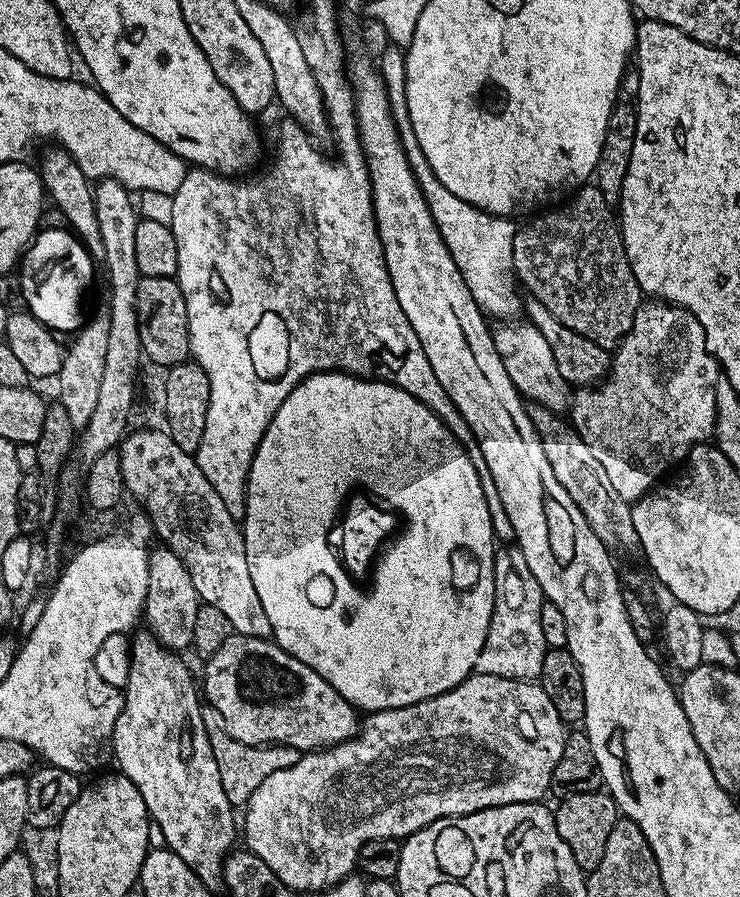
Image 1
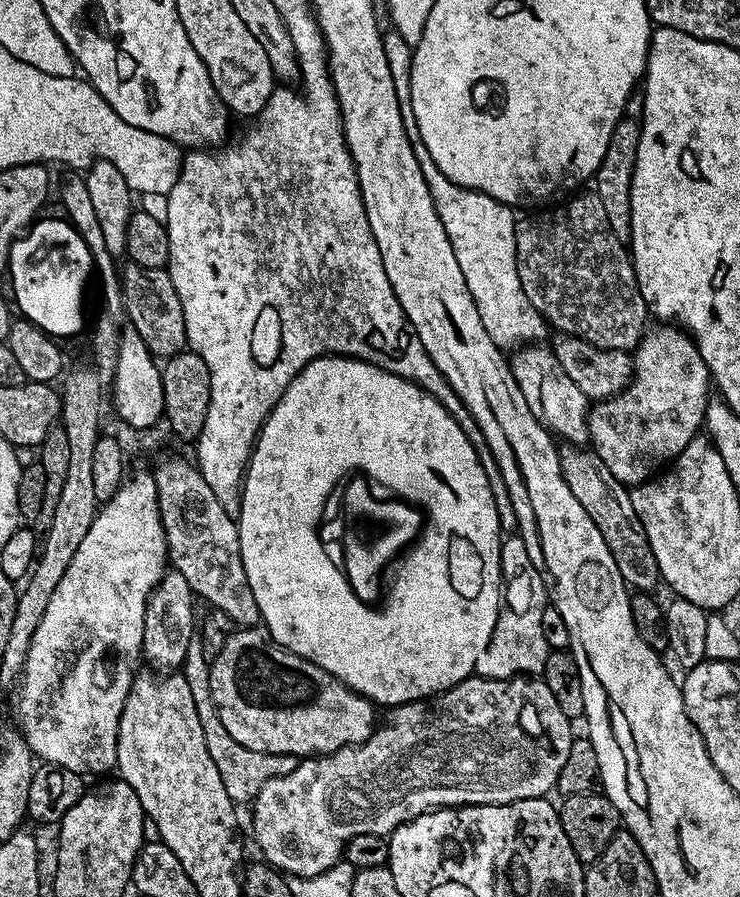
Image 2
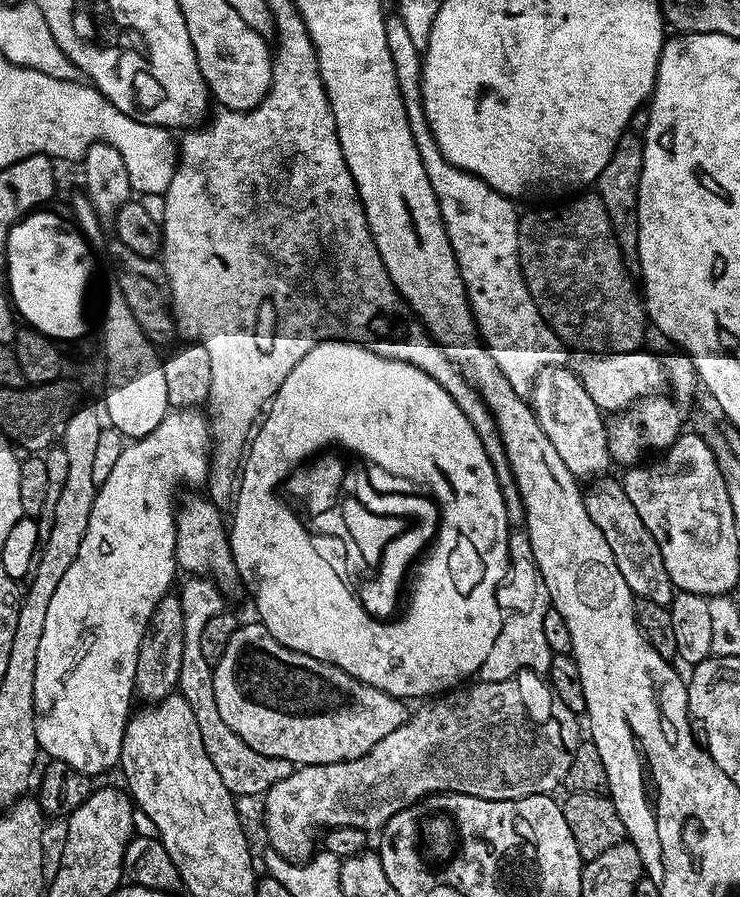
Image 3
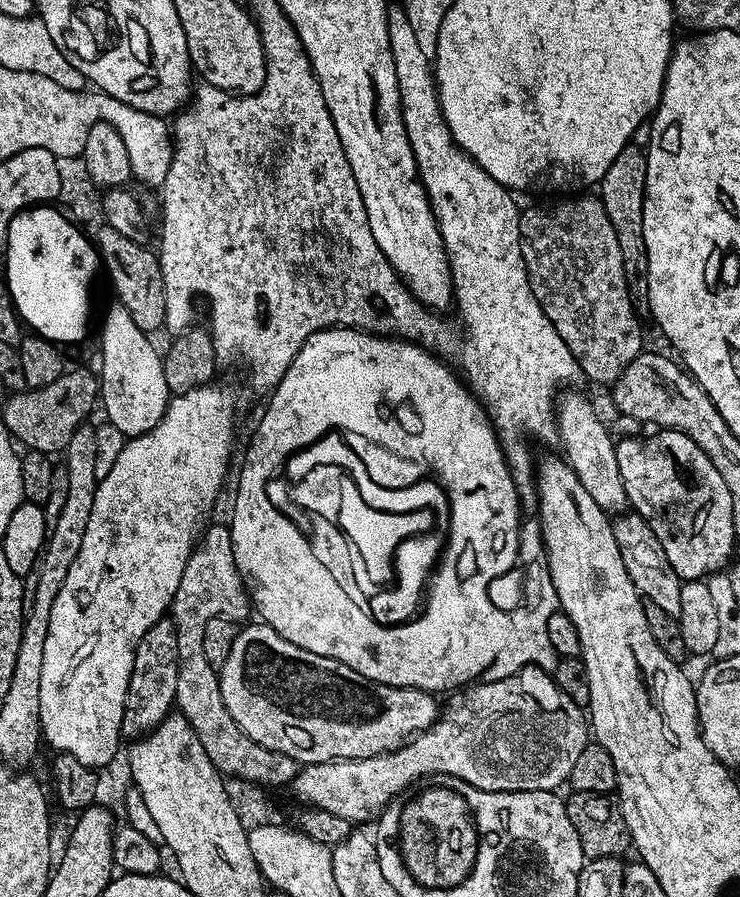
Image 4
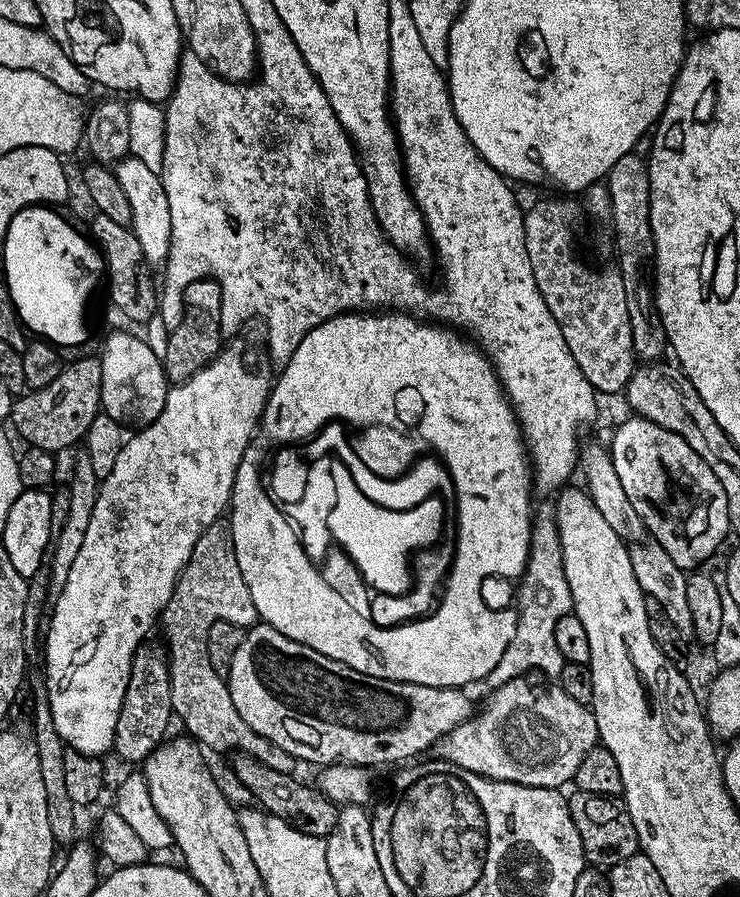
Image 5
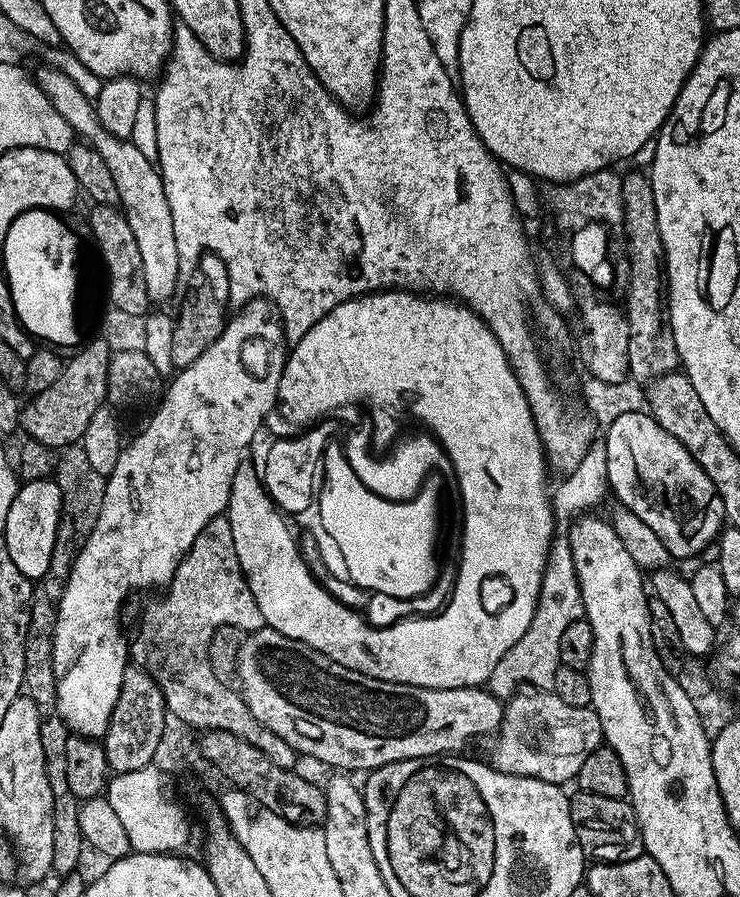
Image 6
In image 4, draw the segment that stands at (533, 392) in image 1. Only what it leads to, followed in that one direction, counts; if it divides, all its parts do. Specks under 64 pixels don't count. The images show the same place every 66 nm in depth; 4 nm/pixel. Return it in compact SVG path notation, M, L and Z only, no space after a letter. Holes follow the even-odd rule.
M570 390L563 393L557 401L556 431L558 441L564 447L563 459L578 474L578 482L590 493L590 498L606 513L620 514L629 507L626 486L622 482L622 470L618 470L616 444L610 433L609 425L596 418L591 399Z

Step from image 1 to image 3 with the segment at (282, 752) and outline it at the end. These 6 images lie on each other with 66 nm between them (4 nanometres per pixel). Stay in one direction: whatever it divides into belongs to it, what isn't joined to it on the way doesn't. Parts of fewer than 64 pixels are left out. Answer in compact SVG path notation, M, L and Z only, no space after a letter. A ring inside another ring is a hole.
M193 575L178 589L178 595L182 602L182 618L186 625L186 638L182 646L182 670L180 671L179 695L190 702L190 710L194 710L194 718L198 721L198 734L202 734L202 746L206 754L210 754L210 762L214 762L214 770L226 782L226 790L230 790L233 797L256 796L263 797L282 778L290 778L294 766L288 760L282 758L270 758L266 754L258 754L258 750L250 750L226 722L222 722L222 714L218 714L218 702L214 702L214 690L212 689L213 665L209 657L204 654L202 642L202 630L206 630L206 622L214 618L214 614L225 611L225 593L220 591L214 580L202 576Z

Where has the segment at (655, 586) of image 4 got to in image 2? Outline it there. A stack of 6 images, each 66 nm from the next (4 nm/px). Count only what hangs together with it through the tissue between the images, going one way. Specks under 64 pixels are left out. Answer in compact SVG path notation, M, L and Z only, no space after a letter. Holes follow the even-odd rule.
M564 446L559 453L562 478L566 486L570 486L570 494L582 502L582 510L590 514L602 538L606 538L606 546L610 546L610 554L614 554L614 562L618 562L618 574L622 574L629 589L651 593L652 587L661 583L660 571L658 562L654 562L654 550L650 550L646 530L634 510L631 491L606 470L595 452L582 446Z

